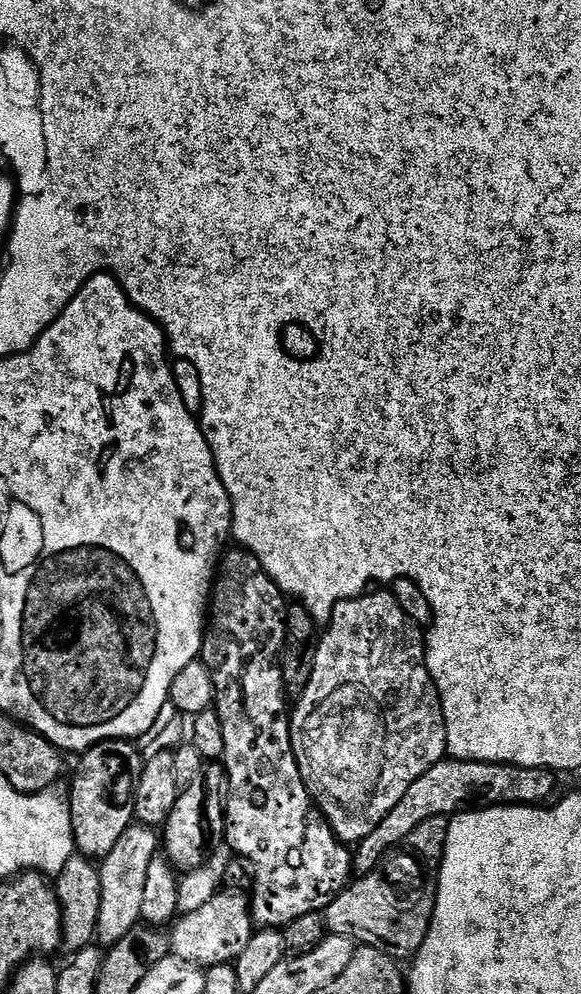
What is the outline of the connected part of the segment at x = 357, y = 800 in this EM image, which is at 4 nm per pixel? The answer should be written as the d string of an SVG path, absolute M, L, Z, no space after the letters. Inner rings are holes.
M382 590L374 592L334 606L332 618L316 646L314 674L310 674L306 690L290 712L292 749L302 782L341 842L365 840L374 826L402 802L402 794L406 794L426 770L445 759L448 750L444 711L440 692L428 669L424 636L420 632L392 632L396 619L404 622L408 616L397 608L394 598ZM418 662L422 662L422 670L416 670Z

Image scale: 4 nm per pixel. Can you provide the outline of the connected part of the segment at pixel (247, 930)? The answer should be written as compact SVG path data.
M221 891L206 906L193 912L185 912L171 925L171 955L191 964L199 964L201 969L213 968L215 964L232 964L246 950L254 931L250 900L247 895L235 891Z

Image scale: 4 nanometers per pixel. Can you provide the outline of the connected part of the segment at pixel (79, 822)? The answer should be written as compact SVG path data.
M104 740L79 757L80 765L72 780L72 796L70 792L67 797L79 855L89 858L108 856L110 850L114 850L114 842L118 842L124 831L132 827L136 779L144 768L144 760L136 746L127 740Z

